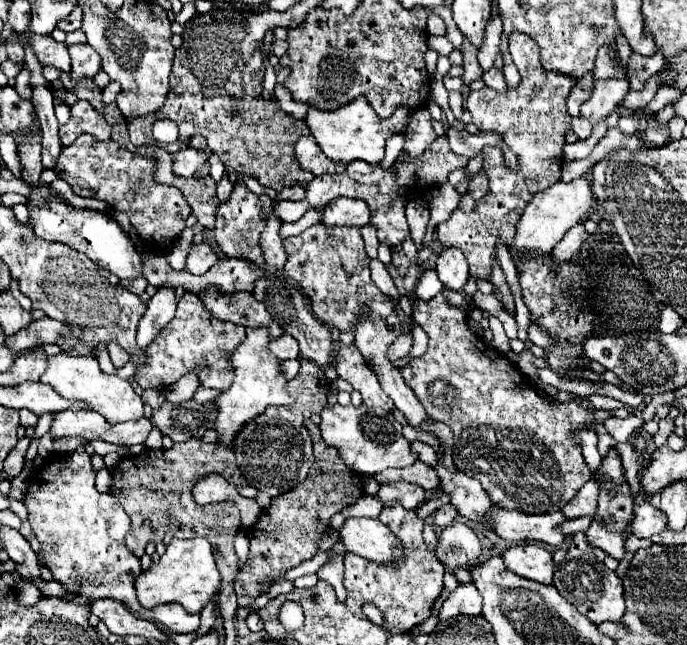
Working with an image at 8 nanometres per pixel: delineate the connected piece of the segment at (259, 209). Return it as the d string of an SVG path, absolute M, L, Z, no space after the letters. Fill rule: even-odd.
M237 182L229 202L219 204L219 208L217 208L217 224L215 224L213 232L215 232L215 240L217 240L217 244L221 248L221 252L227 258L243 258L243 260L249 260L255 266L263 268L265 260L263 260L263 250L259 248L259 234L265 228L265 222L269 218L271 208L273 208L273 202L271 202L271 198L267 194L257 196L257 194L249 192L247 186Z

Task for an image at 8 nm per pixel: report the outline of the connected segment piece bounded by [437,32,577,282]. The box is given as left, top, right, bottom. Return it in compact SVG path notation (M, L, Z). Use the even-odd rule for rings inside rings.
M519 32L509 36L509 52L515 58L517 70L521 74L521 82L517 88L509 88L505 92L495 92L491 88L481 88L473 90L465 102L465 108L473 116L473 124L479 126L479 132L495 132L499 134L509 148L513 148L519 156L519 170L509 170L503 164L503 154L499 148L485 146L481 150L483 156L483 172L489 178L489 190L481 200L473 200L469 194L463 194L459 200L459 206L453 210L451 218L447 222L441 222L437 226L437 236L443 246L455 246L459 248L471 268L471 276L481 278L491 282L491 260L497 256L497 240L503 240L507 248L513 244L515 228L519 222L519 216L523 214L523 208L529 204L531 196L543 188L549 188L551 184L561 180L561 164L563 164L563 144L565 144L565 134L571 130L571 118L567 114L565 100L575 86L575 78L561 74L561 72L545 72L539 61L539 46L529 36L523 36Z

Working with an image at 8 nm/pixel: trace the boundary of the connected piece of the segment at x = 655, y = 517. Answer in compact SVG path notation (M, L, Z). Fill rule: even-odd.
M643 502L635 508L635 518L631 522L631 534L637 538L651 538L667 528L667 518L663 512L653 508L649 502Z

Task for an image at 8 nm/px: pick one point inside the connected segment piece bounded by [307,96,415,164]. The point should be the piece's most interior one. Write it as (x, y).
(354, 132)

